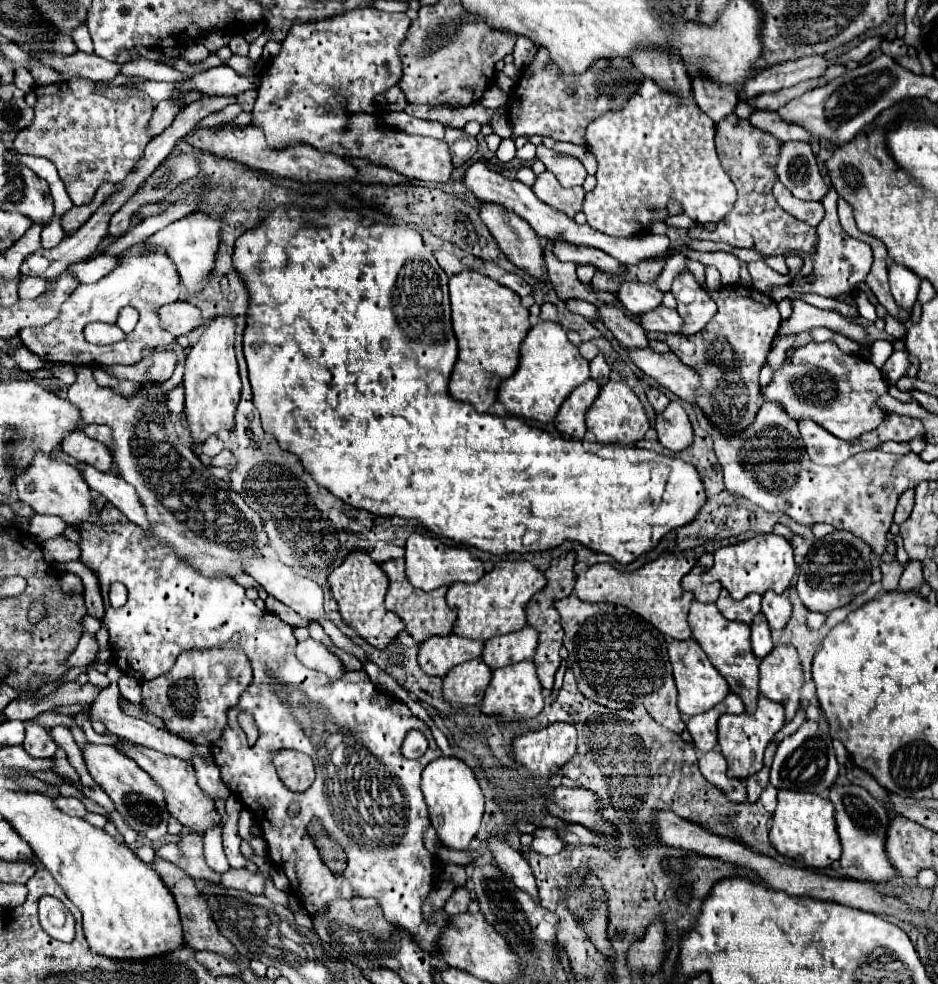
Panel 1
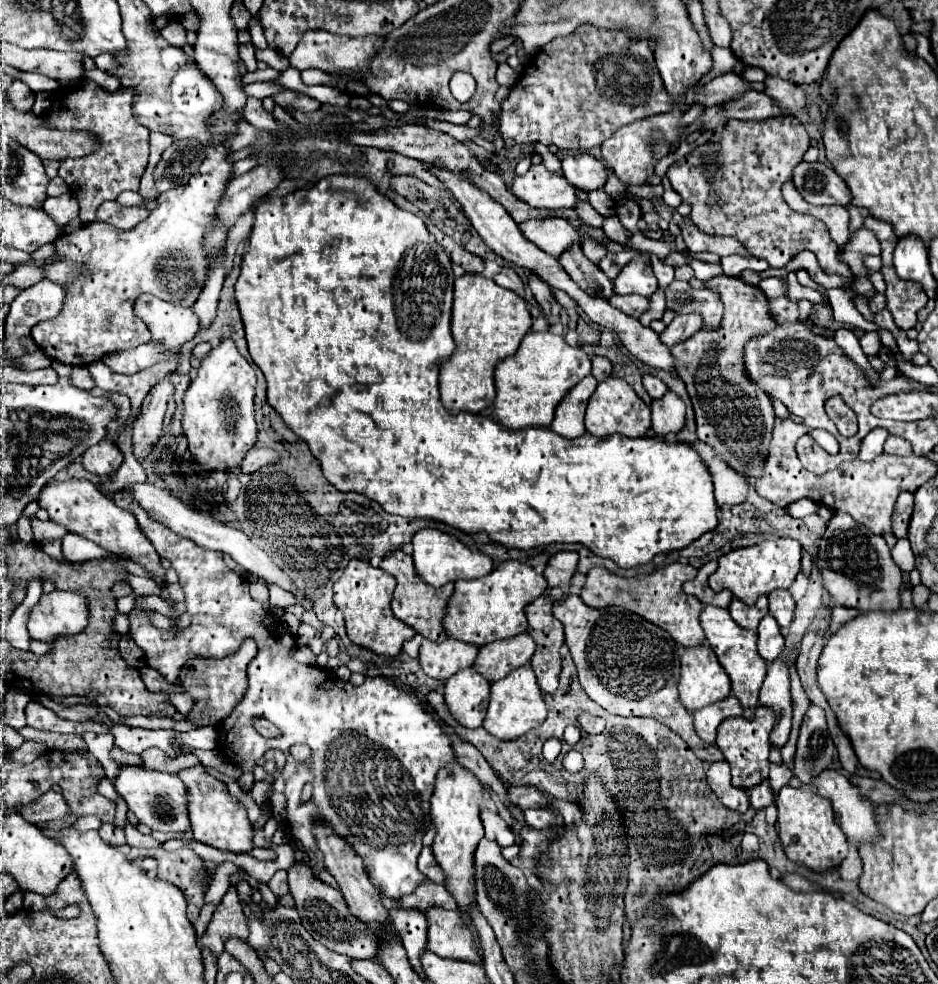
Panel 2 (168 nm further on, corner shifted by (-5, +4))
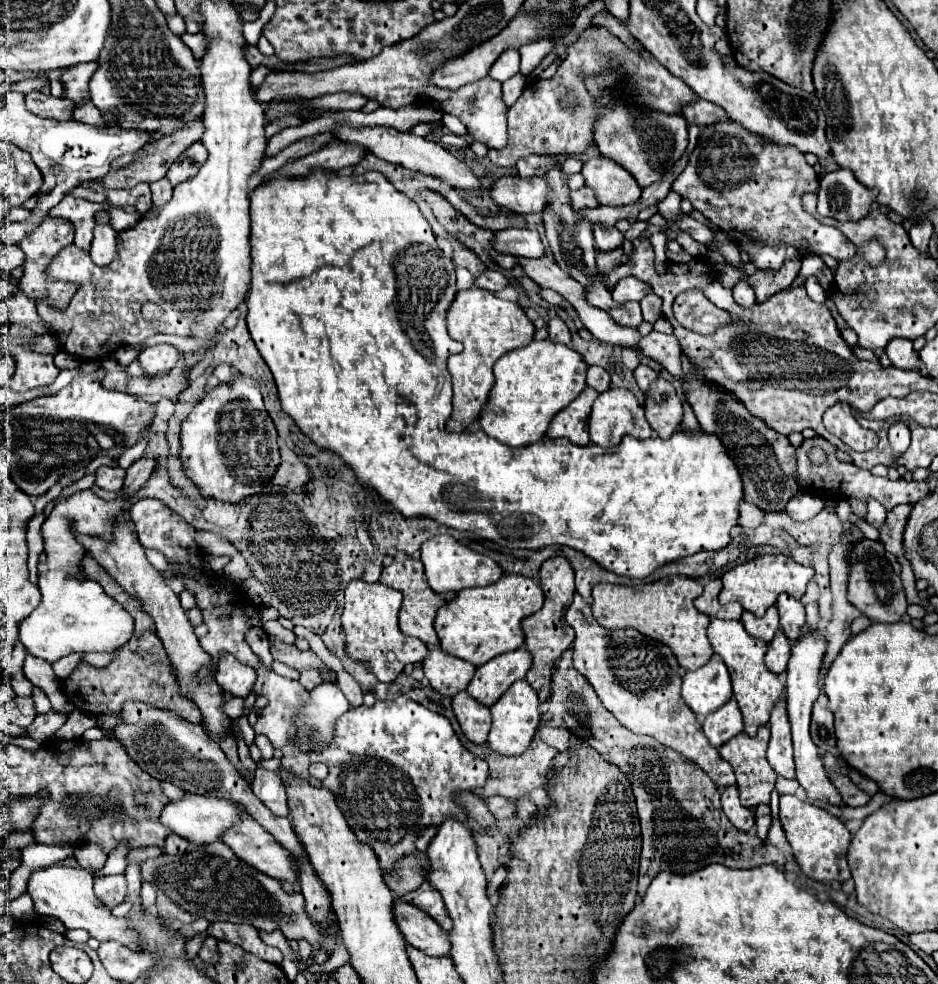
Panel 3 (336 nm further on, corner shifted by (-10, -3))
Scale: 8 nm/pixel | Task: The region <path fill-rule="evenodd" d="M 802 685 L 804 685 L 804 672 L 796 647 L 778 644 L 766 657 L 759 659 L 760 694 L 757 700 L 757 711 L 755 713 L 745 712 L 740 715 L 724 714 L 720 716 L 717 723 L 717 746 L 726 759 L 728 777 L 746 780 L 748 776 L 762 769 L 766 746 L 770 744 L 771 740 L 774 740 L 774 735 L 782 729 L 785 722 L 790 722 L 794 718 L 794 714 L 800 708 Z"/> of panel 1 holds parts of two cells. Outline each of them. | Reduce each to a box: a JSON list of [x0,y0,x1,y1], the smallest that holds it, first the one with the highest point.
[[759,644,804,722],[717,694,785,780]]

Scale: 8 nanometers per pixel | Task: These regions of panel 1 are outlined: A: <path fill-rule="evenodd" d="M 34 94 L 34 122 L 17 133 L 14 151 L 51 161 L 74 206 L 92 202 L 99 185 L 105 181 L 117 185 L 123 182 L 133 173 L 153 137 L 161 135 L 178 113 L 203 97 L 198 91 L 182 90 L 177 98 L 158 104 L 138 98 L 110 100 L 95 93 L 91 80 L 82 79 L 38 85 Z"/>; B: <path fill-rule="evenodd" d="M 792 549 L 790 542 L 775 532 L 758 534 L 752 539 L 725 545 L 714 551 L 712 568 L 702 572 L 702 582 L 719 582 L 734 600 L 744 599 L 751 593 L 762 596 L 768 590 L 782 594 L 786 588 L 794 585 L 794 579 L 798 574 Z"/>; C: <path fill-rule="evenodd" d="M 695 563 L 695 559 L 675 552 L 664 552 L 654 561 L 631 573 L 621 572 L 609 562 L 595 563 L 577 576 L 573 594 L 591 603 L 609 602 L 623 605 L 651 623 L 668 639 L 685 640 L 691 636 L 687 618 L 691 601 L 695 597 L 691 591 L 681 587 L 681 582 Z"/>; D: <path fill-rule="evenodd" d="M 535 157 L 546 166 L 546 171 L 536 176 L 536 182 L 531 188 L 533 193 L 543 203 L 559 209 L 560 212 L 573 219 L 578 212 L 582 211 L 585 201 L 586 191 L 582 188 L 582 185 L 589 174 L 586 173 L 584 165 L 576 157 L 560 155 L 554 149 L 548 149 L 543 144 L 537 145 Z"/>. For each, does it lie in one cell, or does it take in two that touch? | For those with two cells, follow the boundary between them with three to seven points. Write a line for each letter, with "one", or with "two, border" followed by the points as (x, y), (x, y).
A: two, border (155, 104), (148, 124), (148, 131), (153, 136)
B: one
C: one
D: two, border (546, 170), (551, 172), (566, 187), (581, 186)

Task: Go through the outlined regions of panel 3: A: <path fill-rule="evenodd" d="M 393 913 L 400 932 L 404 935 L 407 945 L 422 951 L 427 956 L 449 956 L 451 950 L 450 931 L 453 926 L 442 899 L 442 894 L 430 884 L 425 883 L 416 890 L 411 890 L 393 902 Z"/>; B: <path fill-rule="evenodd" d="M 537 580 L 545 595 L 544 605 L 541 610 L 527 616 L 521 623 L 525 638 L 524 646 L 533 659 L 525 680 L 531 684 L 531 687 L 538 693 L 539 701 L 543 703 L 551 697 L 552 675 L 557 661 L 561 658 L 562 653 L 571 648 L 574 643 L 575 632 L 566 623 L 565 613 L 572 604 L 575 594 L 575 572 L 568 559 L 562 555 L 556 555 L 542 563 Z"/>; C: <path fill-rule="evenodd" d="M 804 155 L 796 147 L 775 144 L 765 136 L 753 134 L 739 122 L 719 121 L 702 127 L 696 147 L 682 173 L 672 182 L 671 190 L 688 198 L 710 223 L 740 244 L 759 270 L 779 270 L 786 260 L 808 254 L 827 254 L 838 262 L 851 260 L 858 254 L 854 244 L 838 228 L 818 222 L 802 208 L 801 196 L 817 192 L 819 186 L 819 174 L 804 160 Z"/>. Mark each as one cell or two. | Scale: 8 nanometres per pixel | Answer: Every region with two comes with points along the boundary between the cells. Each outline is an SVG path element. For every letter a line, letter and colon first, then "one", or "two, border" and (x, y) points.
A: two, border (400, 899), (416, 905), (449, 931)
B: one
C: one

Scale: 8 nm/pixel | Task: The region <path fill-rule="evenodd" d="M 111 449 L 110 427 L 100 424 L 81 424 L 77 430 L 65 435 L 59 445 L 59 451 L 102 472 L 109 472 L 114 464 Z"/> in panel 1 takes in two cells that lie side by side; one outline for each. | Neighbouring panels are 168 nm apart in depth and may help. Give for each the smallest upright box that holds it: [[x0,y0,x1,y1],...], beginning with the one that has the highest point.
[[80,424,113,450],[59,427,114,472]]

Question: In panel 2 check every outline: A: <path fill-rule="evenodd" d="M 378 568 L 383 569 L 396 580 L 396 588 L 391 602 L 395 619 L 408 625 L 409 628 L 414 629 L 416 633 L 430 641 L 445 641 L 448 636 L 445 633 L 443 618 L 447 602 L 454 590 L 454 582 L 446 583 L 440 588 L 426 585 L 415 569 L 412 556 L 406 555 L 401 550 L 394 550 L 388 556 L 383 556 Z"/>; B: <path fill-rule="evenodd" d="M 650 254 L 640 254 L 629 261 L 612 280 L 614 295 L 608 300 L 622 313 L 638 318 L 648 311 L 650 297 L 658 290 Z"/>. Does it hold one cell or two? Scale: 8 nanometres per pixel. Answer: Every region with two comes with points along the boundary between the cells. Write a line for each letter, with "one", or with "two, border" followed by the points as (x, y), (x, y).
A: one
B: two, border (614, 294), (636, 293), (649, 298)

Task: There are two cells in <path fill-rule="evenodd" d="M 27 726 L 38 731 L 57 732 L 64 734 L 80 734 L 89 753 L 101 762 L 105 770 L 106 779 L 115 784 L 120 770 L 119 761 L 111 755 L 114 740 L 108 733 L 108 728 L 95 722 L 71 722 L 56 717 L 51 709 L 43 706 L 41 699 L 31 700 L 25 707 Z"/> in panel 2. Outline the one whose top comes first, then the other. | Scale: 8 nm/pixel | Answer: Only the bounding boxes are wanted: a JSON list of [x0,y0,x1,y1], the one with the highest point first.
[[25,699,108,734],[80,731,120,784]]

